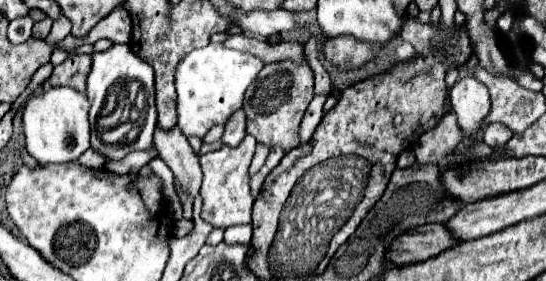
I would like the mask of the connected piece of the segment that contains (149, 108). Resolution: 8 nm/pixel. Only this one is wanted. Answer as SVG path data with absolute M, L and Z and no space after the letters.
M112 44L108 50L96 52L92 56L86 90L90 100L92 148L110 160L120 160L134 150L152 148L152 134L158 118L154 94L154 68L138 58L128 44Z

